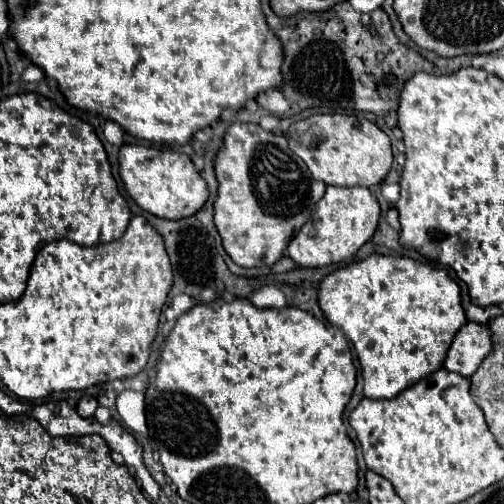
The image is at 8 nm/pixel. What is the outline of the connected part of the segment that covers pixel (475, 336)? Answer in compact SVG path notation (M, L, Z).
M469 321L453 337L453 343L447 351L443 367L447 371L469 377L473 375L473 371L477 371L477 367L481 365L481 359L489 355L489 351L491 351L489 329L485 325Z

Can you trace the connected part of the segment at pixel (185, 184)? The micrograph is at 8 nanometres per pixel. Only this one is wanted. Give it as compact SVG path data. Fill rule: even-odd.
M121 145L119 149L119 175L127 195L147 213L163 219L181 219L195 215L207 201L207 183L195 169L193 161L171 149L153 149L143 145Z

